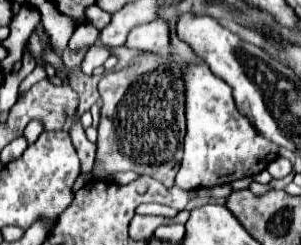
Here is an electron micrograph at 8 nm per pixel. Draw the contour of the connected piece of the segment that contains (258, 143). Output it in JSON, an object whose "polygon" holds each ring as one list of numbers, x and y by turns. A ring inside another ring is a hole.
{"polygon":[[205,63,187,65,185,71,185,115,187,115,187,135,183,141,185,153,181,169,177,173,177,187,181,189,201,189,231,183,235,179,251,177,259,173,259,167,267,167,269,161,277,159,279,147,259,135,253,125,239,115,231,95,231,87,215,77]]}

